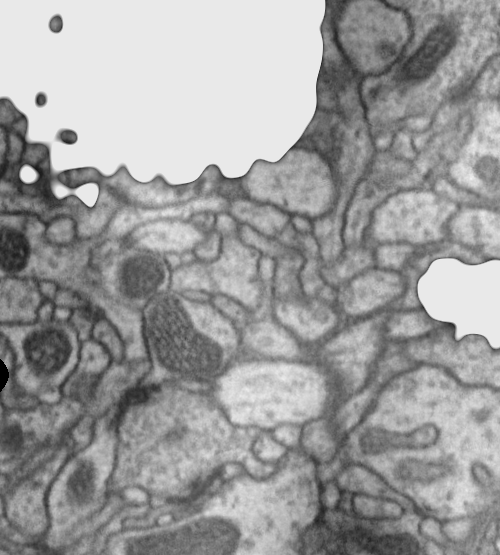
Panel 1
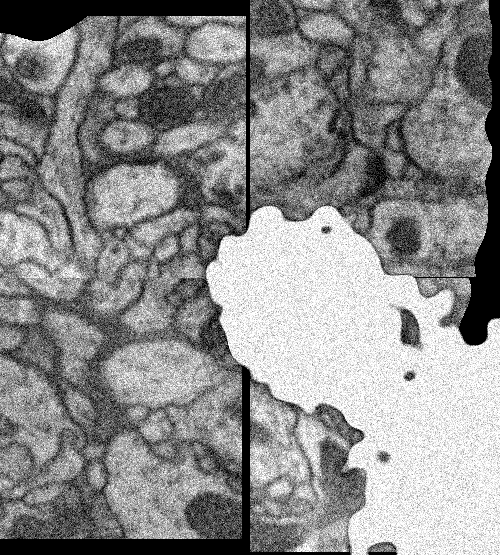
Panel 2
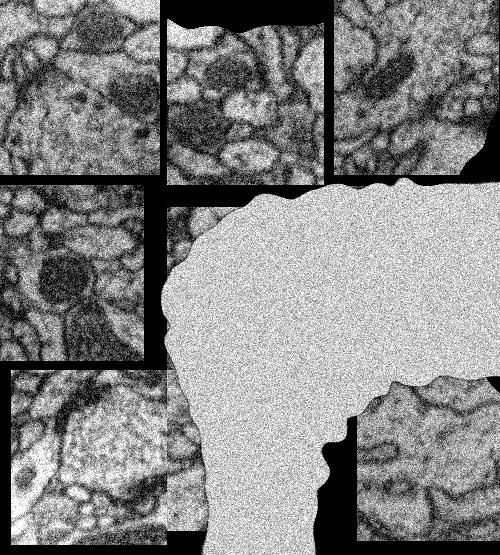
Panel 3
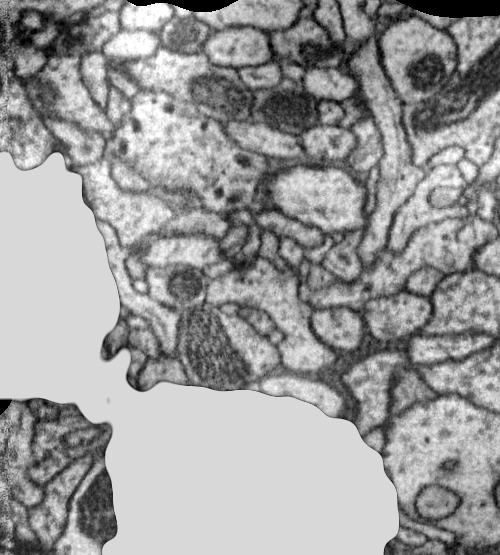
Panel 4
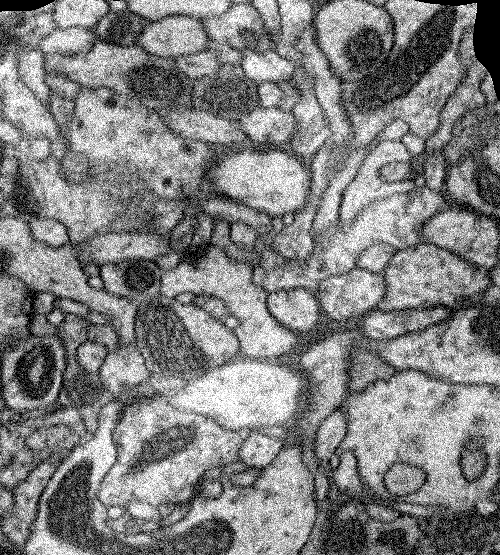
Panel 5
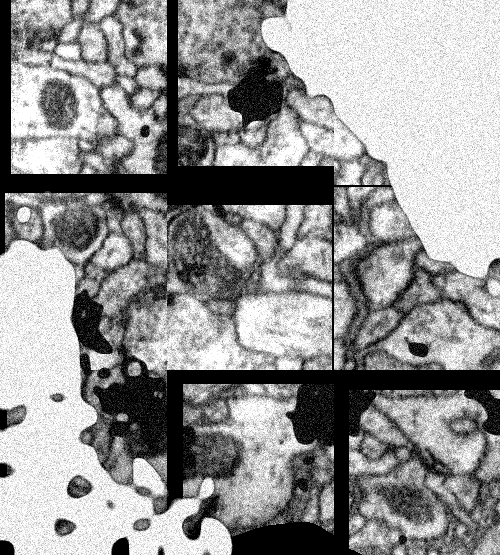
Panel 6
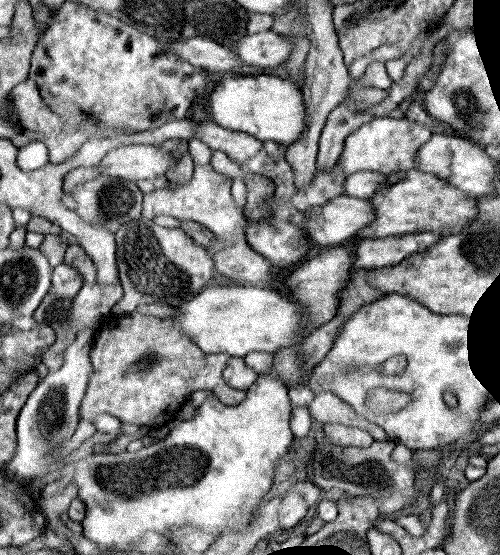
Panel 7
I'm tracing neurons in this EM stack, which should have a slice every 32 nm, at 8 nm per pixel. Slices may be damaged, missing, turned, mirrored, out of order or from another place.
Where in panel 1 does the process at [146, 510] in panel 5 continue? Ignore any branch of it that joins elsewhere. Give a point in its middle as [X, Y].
[136, 496]

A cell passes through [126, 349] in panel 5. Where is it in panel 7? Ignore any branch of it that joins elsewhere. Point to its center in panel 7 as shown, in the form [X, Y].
[93, 305]

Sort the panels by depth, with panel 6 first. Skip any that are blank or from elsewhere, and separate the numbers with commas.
6, 3, 1, 7, 2, 4, 5

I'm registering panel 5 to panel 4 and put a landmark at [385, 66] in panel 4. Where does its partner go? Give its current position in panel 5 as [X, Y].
[324, 46]

